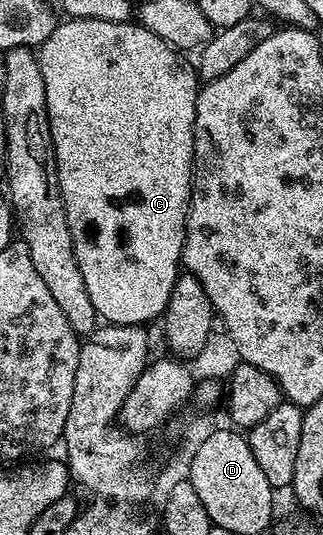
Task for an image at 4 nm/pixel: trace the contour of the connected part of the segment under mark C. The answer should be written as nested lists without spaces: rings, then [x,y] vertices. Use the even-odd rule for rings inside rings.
[[[67,19],[60,22],[49,33],[49,37],[37,48],[39,64],[41,65],[41,77],[45,81],[45,101],[47,102],[47,116],[51,126],[51,136],[55,146],[55,160],[57,161],[57,177],[61,185],[61,197],[65,205],[65,217],[69,221],[69,233],[73,237],[73,249],[77,257],[77,265],[81,269],[81,277],[85,277],[85,289],[89,289],[89,301],[93,301],[93,309],[100,320],[117,325],[140,325],[150,324],[150,319],[158,320],[163,314],[169,301],[169,293],[173,293],[175,278],[181,274],[181,260],[183,258],[183,239],[187,235],[187,209],[191,202],[191,180],[193,178],[193,164],[195,161],[195,102],[199,96],[201,80],[194,70],[191,71],[183,64],[184,56],[175,48],[169,46],[161,37],[149,33],[149,29],[139,26],[138,22],[114,23],[113,21],[93,21],[92,19]]]

